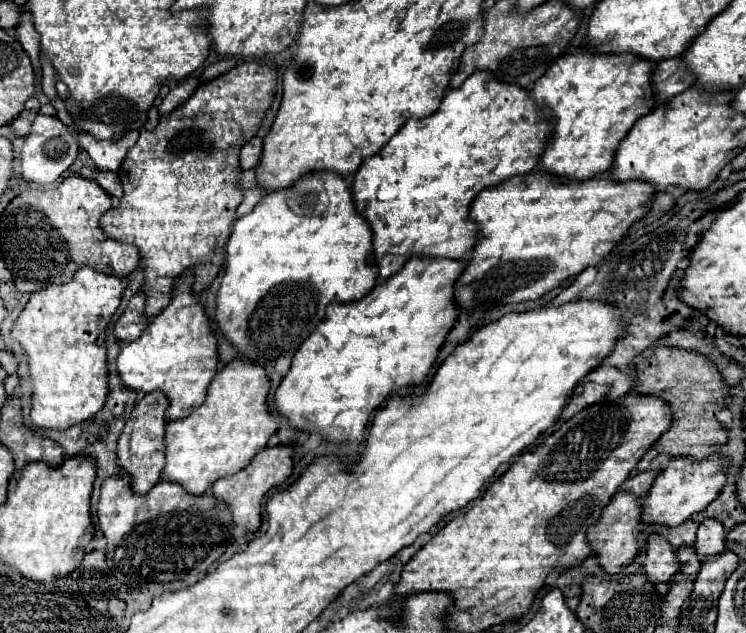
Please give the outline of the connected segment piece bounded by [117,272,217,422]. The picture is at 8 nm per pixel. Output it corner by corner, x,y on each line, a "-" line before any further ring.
191,272
181,274
173,286
171,304
145,326
137,340
123,344
117,356
117,370
123,388
143,394
159,390
167,396
167,422
187,418
187,414
201,406
209,382
217,372
217,340
211,334
203,304
191,292
191,282

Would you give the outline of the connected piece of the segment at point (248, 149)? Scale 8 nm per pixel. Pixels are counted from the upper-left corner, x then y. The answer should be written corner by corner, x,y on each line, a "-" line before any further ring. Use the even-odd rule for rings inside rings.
255,136
255,148
253,148
253,140
249,140
243,148
241,148
241,156
239,156
239,166
241,170
249,170
259,162
261,156
261,138

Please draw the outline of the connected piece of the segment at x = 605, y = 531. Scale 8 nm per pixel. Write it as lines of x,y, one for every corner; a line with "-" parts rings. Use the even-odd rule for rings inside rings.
619,492
615,494
615,498
605,506
601,520
597,522
597,526
589,528
589,540
593,544
593,550
599,556
601,566
609,572
609,574
617,574
623,570
623,566
631,564
633,558
639,554
639,530
641,530
641,514
643,514
643,496
635,496
633,492

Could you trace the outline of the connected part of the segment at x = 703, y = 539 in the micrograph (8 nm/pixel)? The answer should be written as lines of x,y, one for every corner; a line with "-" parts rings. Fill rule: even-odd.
707,518
699,524
695,548
701,558
721,554
725,550
725,528
717,522
717,518

